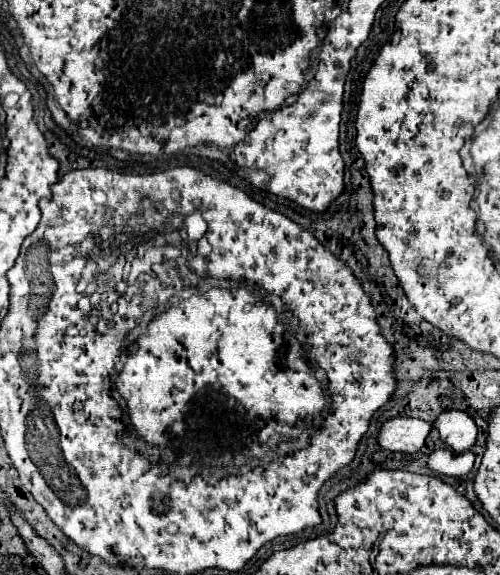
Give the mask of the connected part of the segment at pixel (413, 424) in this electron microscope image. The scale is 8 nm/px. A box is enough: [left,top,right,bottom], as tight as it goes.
[378,416,432,454]

